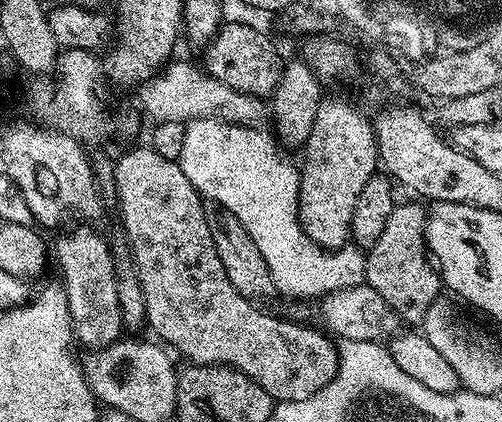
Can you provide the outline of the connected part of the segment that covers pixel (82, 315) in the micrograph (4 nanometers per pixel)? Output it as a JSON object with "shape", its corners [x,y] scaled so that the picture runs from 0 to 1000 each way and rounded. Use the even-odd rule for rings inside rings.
{"shape":[[[185,538],[147,540],[133,559],[116,569],[116,635],[124,642],[120,671],[131,687],[135,706],[135,735],[139,737],[139,773],[149,808],[165,815],[165,827],[185,829],[191,825],[213,825],[239,803],[247,787],[243,765],[243,737],[235,716],[235,656],[231,633],[219,611],[219,592],[209,569],[185,550]]]}

